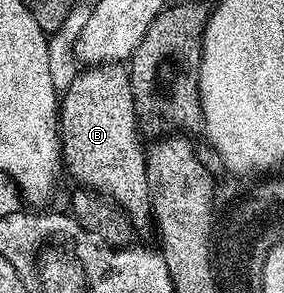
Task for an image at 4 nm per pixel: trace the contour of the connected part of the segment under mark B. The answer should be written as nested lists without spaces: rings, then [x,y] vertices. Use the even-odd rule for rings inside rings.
[[[124,64],[91,65],[74,72],[72,83],[63,91],[59,101],[59,132],[64,168],[78,186],[84,186],[113,201],[129,217],[134,230],[150,228],[153,203],[149,196],[149,176],[145,170],[147,151],[142,145],[142,134],[135,103],[131,95],[129,71]]]

